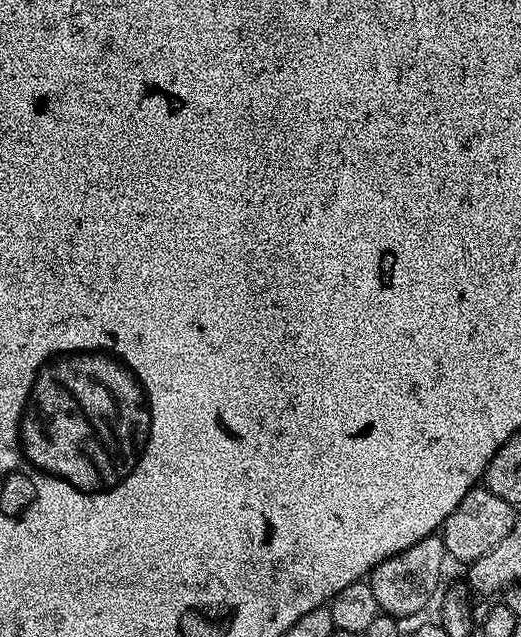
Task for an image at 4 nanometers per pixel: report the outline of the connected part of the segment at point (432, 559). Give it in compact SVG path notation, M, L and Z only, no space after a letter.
M434 534L407 546L407 550L375 566L367 577L367 583L371 586L371 594L378 609L384 615L398 618L413 616L416 612L423 611L428 606L429 599L433 595L436 597L442 587L441 567L444 566L445 560L447 561L445 543L440 535Z

